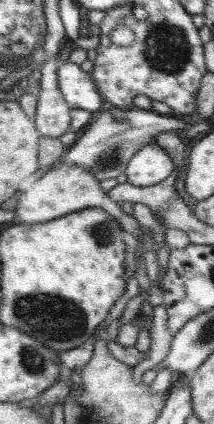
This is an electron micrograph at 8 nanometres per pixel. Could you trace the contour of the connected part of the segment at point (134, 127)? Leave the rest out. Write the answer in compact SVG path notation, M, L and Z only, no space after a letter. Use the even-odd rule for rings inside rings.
M105 105L100 111L92 113L90 123L78 134L74 144L68 147L59 165L76 165L92 170L99 181L114 179L123 173L132 156L143 145L156 141L156 134L174 130L183 136L192 125L194 123L186 123L172 115L160 114L153 110L138 109L135 106L132 106L132 109L120 109Z

